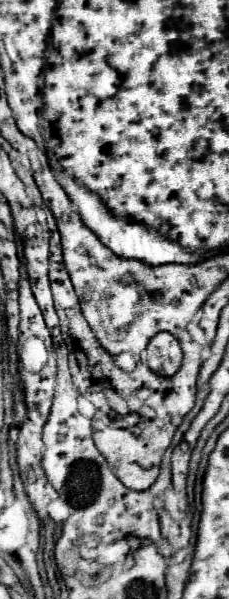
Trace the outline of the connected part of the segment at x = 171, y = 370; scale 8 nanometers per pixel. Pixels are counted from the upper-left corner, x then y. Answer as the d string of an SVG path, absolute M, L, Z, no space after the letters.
M159 332L147 346L147 366L159 376L173 376L181 368L183 352L175 336Z

